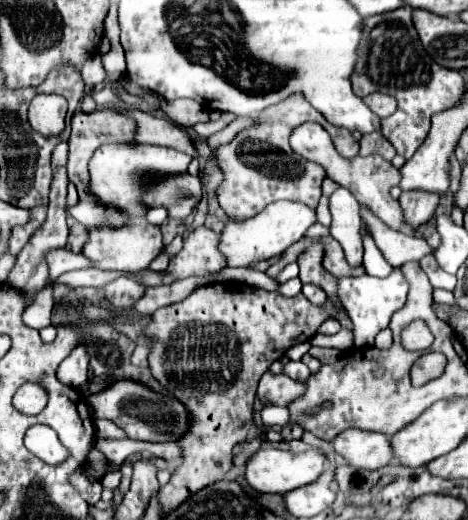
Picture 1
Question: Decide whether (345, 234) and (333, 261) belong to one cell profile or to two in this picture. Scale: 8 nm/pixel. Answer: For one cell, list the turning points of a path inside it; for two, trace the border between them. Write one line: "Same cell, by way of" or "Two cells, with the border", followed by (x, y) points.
Two cells, with the border (331, 234), (332, 238), (339, 241), (340, 246), (343, 248), (348, 266), (351, 266), (352, 270), (358, 270), (362, 266)

